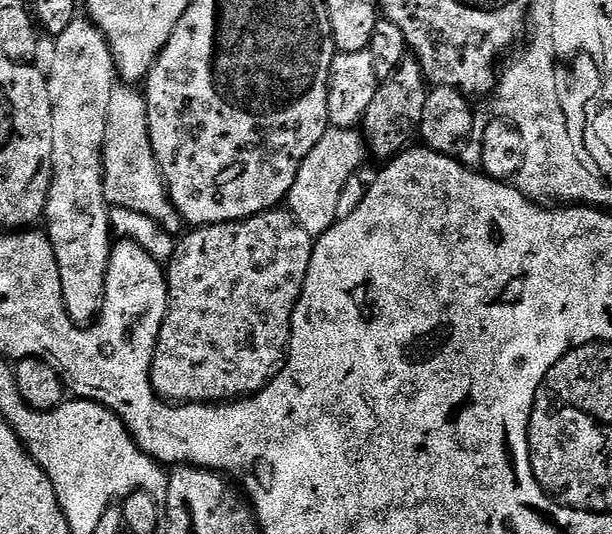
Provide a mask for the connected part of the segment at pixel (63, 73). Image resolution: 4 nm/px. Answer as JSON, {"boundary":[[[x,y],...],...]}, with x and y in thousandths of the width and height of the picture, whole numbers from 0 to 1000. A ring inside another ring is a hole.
{"boundary":[[[127,32],[116,39],[116,47],[109,47],[109,54],[103,54],[103,62],[92,67],[87,88],[87,120],[77,125],[77,146],[80,165],[83,167],[83,197],[87,199],[87,217],[90,219],[90,272],[87,273],[87,337],[80,348],[80,367],[74,378],[72,416],[80,416],[77,438],[83,459],[90,466],[90,489],[96,496],[96,526],[103,534],[103,564],[109,586],[116,594],[116,601],[127,609],[145,609],[157,599],[165,588],[165,573],[172,562],[172,528],[175,526],[178,483],[185,472],[188,453],[188,434],[183,418],[178,416],[180,386],[172,378],[172,363],[168,361],[168,331],[172,318],[168,316],[167,287],[172,283],[172,258],[175,257],[175,212],[181,199],[181,174],[185,165],[193,161],[194,142],[191,137],[191,116],[185,112],[185,94],[178,88],[178,71],[170,60],[158,51],[158,45],[144,32]]]}

